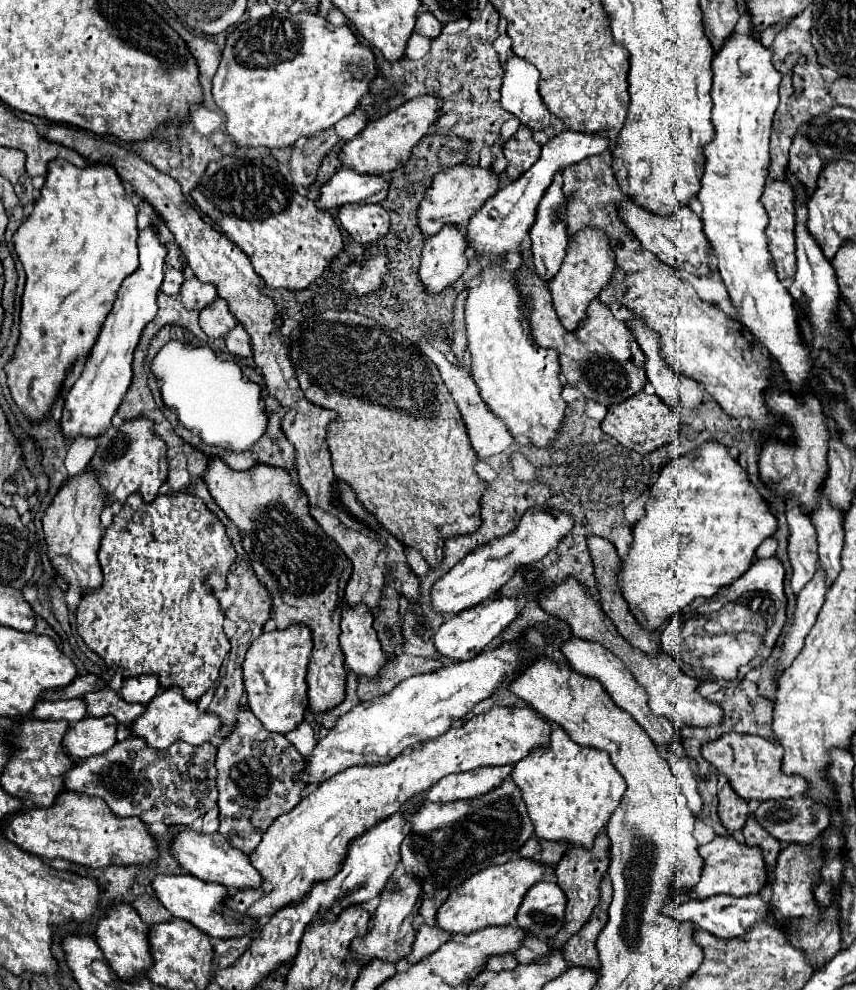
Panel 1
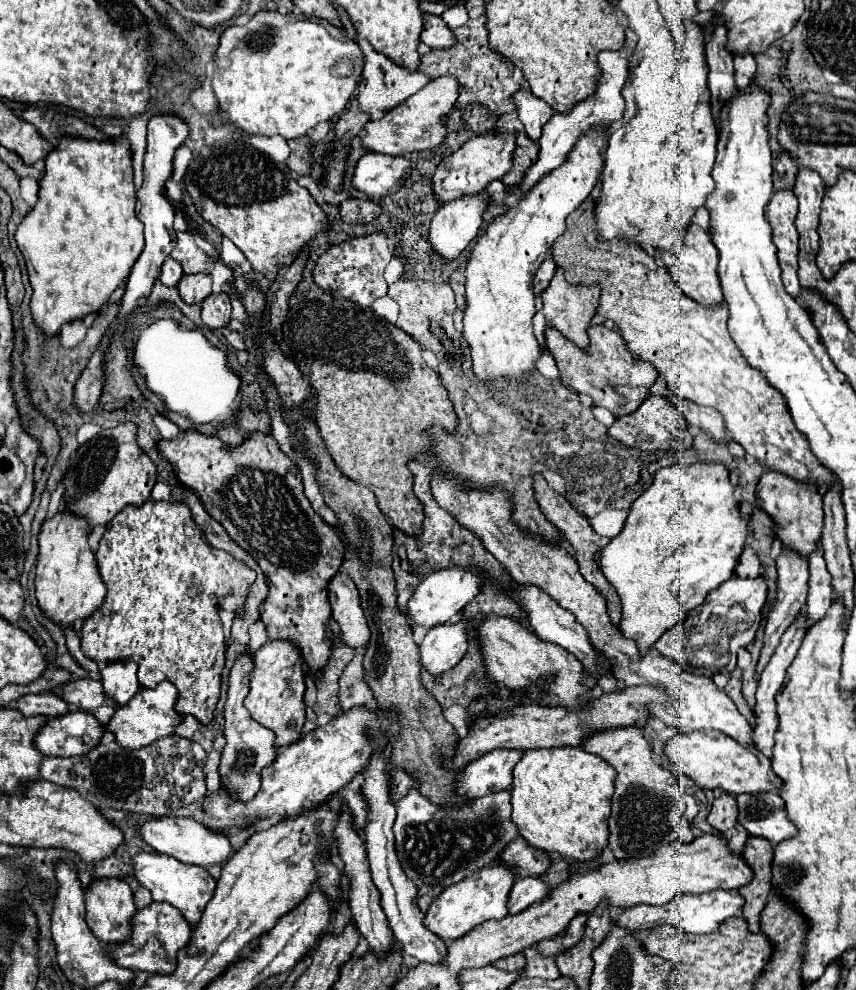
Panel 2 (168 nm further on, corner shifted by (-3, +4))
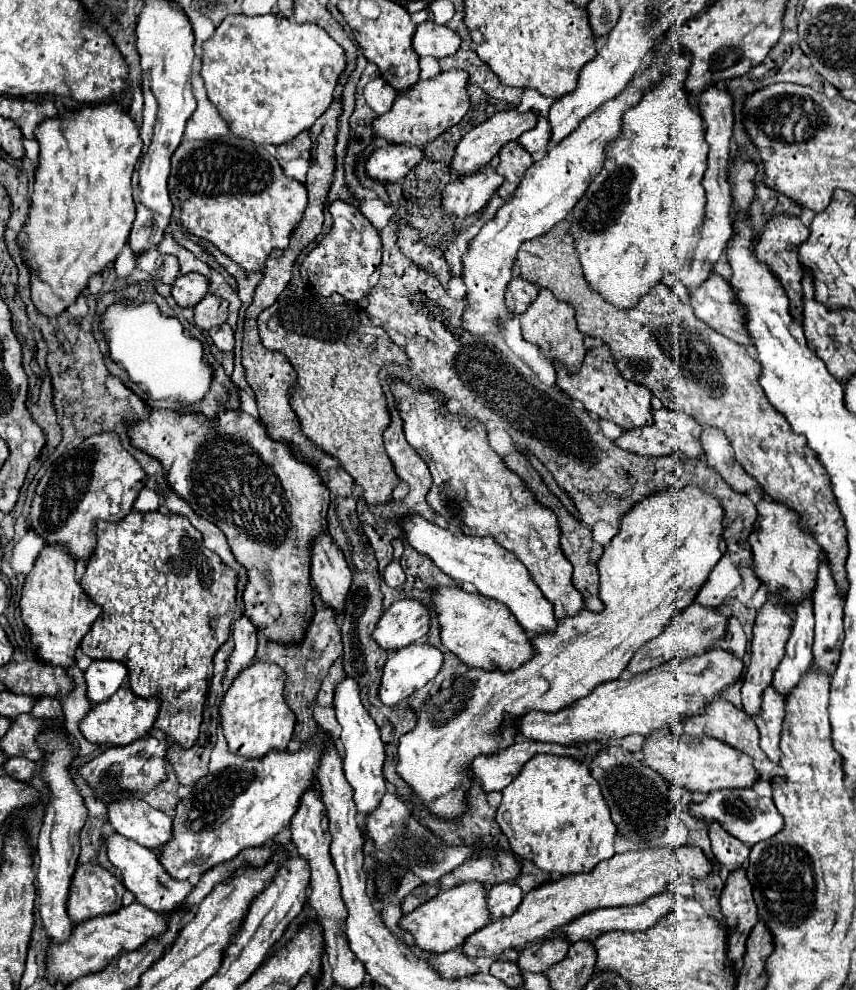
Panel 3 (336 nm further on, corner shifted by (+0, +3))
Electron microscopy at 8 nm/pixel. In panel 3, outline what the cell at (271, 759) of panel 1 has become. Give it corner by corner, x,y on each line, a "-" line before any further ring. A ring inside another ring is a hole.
245,614
241,618
233,620
231,636
233,636
233,642
235,642
235,650
229,656
229,668
225,672
225,684
223,684
225,690
233,682
237,672
251,664
251,660
253,660
253,656
257,652
257,630
255,630
255,626
249,622
249,618

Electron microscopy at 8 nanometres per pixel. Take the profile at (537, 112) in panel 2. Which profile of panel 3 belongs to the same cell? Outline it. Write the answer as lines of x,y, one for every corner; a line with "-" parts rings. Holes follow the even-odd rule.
539,116
539,122
535,124
535,128
527,130
525,134
521,134
517,142
519,142
529,154
539,154
539,152
547,152
549,138
551,138
549,120
543,118
543,116

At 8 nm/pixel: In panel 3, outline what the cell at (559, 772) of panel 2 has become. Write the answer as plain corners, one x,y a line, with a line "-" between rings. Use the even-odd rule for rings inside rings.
539,754
531,758
503,790
497,822
515,856
533,862
549,874
589,872
615,854
615,826
601,788
581,760
567,756

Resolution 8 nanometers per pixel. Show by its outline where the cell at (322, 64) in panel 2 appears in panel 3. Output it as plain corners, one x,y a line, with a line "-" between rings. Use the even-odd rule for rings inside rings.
267,14
267,16
227,16
215,30
215,34
203,44
203,56
201,56
201,62
203,62
203,68
201,68
201,78
205,80
205,90
207,90
207,98
215,104
215,108
219,110
221,118
227,122
229,130
239,136
239,138
249,138
253,140
255,144
261,144
261,146
267,146
267,144
283,144
287,140
293,140
299,132
303,130
309,130
313,126
313,122
329,108
329,104
333,102
335,98
335,84
341,76
341,72
345,70
345,52
343,48
329,36
325,34
325,30
321,30
317,24
297,24
289,18
277,18
273,14

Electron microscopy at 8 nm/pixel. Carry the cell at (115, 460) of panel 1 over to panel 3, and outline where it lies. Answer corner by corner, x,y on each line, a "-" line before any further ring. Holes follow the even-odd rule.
103,432
85,438
77,448
73,448
69,454
63,454
59,460
55,460
43,474
43,478
37,484
37,494
31,504
31,512
27,516
27,526
35,530
45,544
59,544
63,546
73,560
89,558
95,550
95,528
97,520
107,522
121,522
131,512
131,506
139,494
139,490
145,488
145,472
135,462
135,458
121,446
119,436
113,432

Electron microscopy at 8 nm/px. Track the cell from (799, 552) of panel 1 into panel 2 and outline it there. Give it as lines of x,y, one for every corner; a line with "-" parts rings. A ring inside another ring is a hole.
782,549
782,553
776,559
776,569
778,569
778,599
768,615
766,633
764,633
764,649
762,649
758,667
756,667
756,677
762,673
764,665
768,663
774,649
778,647
782,633
792,625
792,621
802,611
804,601
808,597
808,557
800,557
800,553
792,553
792,549

